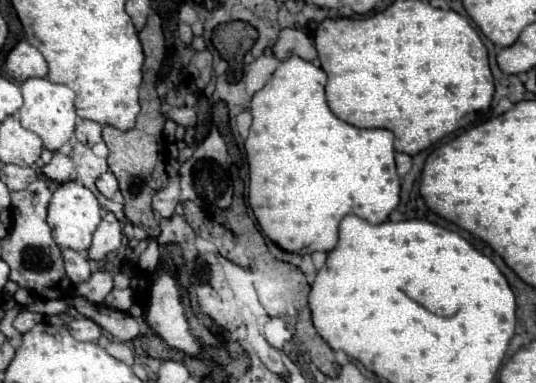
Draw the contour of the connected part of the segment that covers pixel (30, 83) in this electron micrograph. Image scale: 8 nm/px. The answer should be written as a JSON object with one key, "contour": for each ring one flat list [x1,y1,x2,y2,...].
{"contour":[[30,78,22,84,24,106,18,110,20,124,42,138,42,144,50,152,58,152,66,142,74,138,76,112,74,112,74,92,64,84,52,84,46,78]]}

